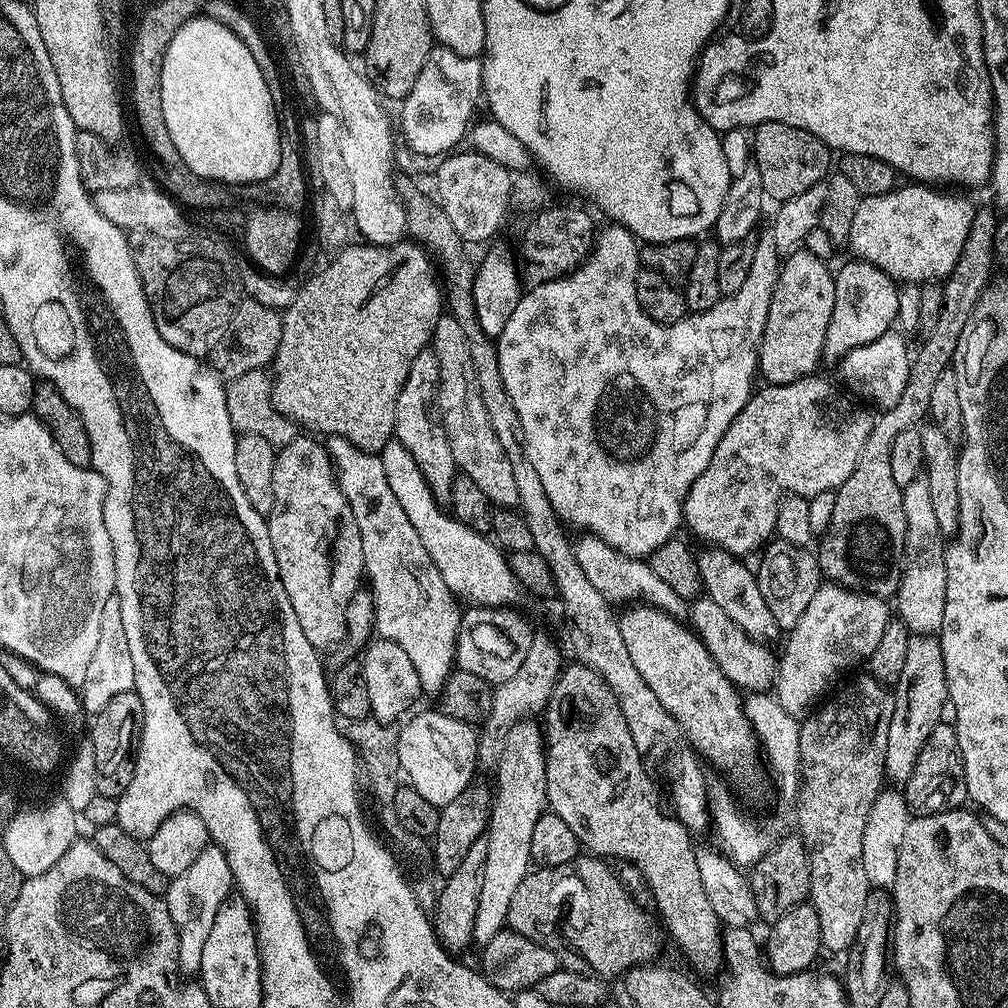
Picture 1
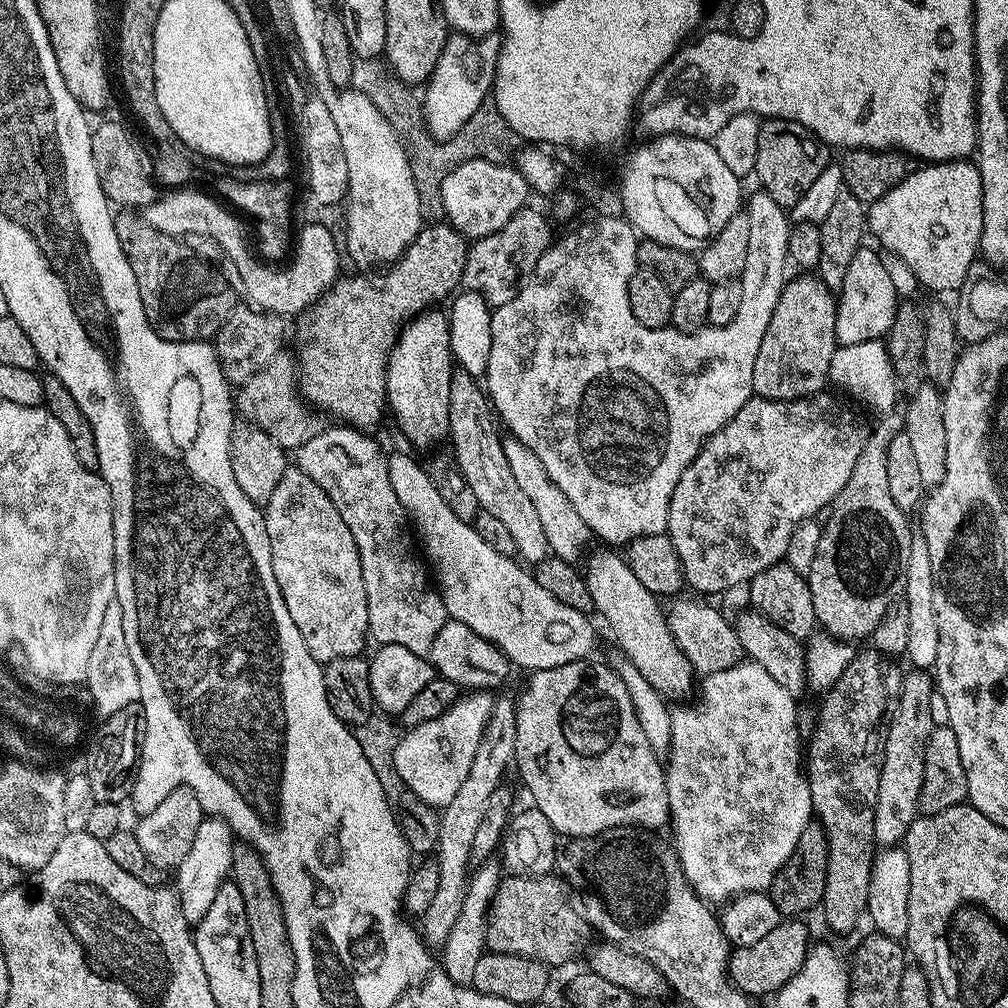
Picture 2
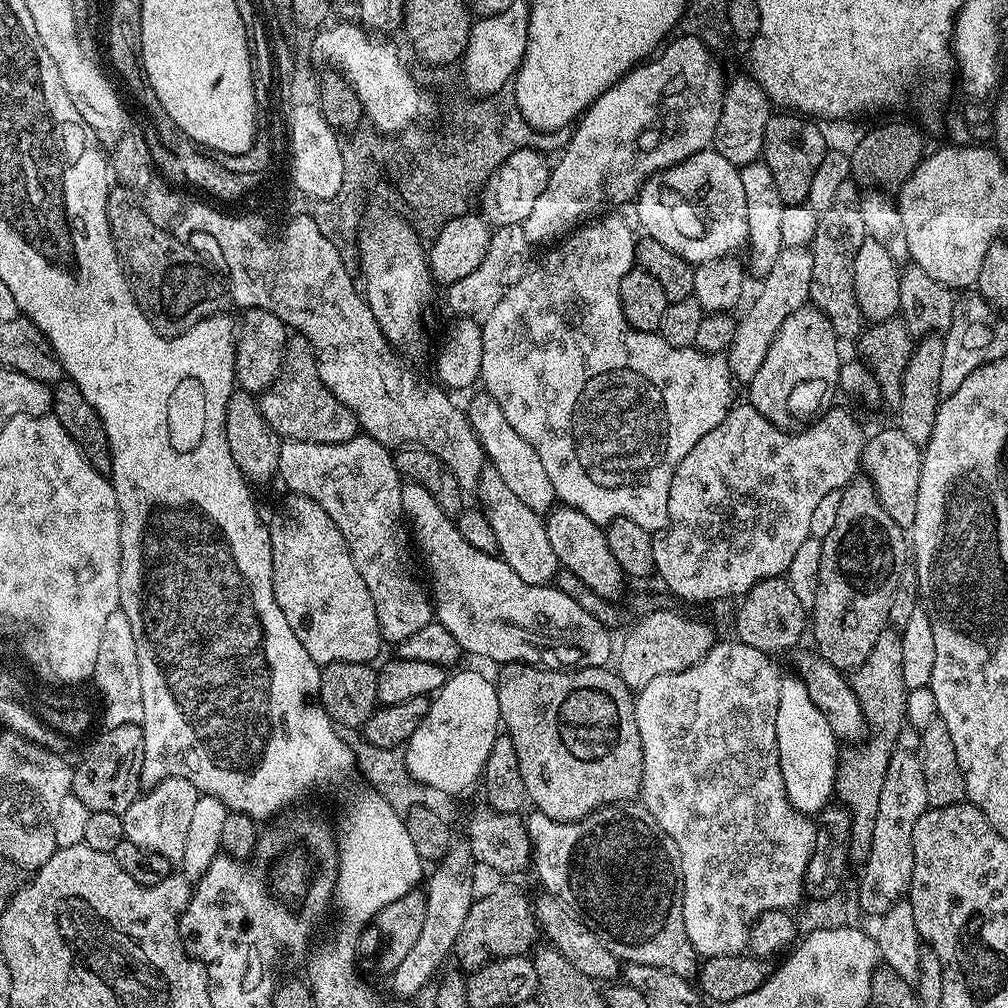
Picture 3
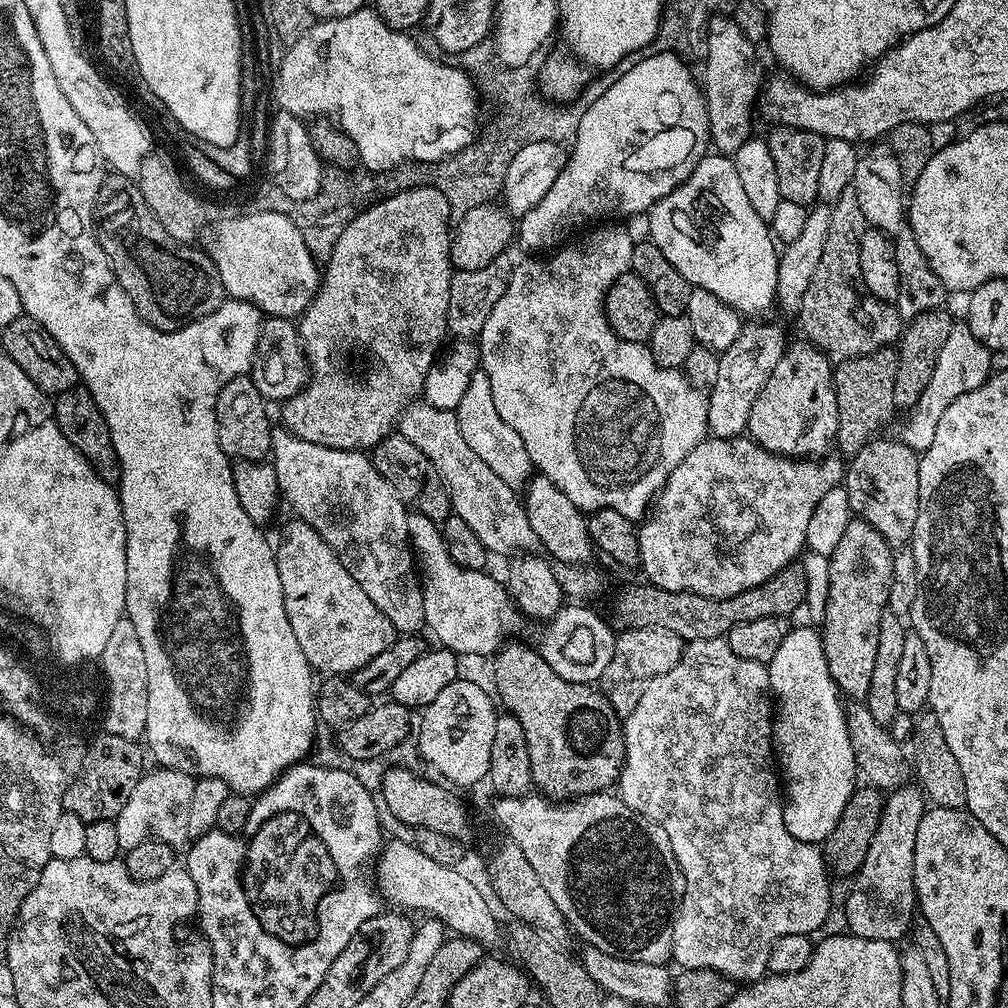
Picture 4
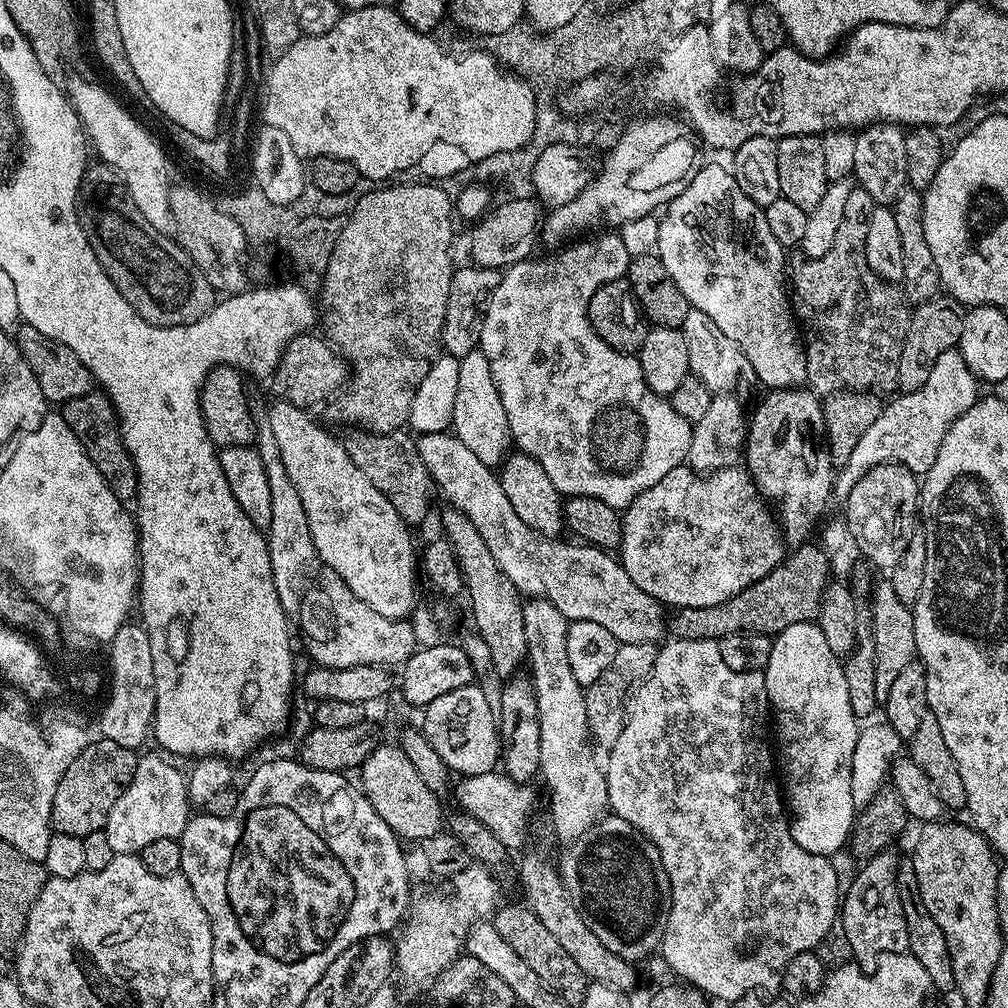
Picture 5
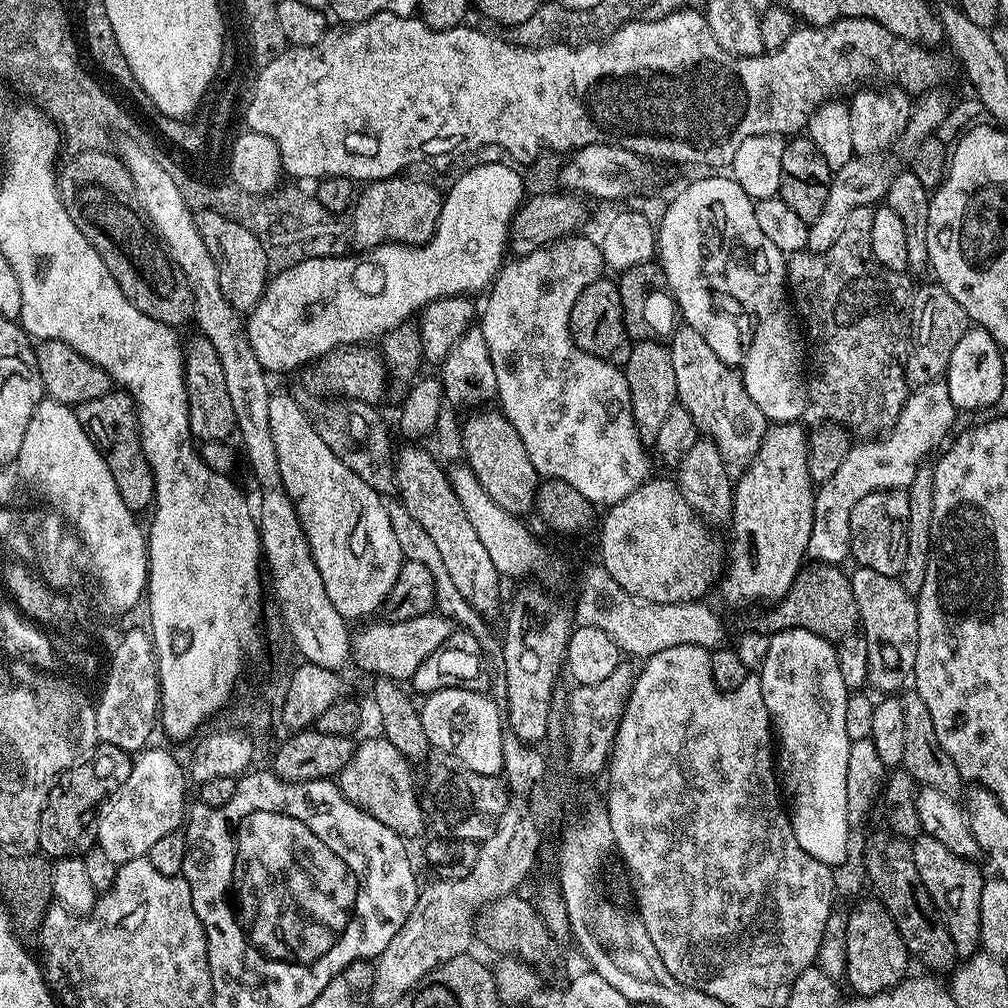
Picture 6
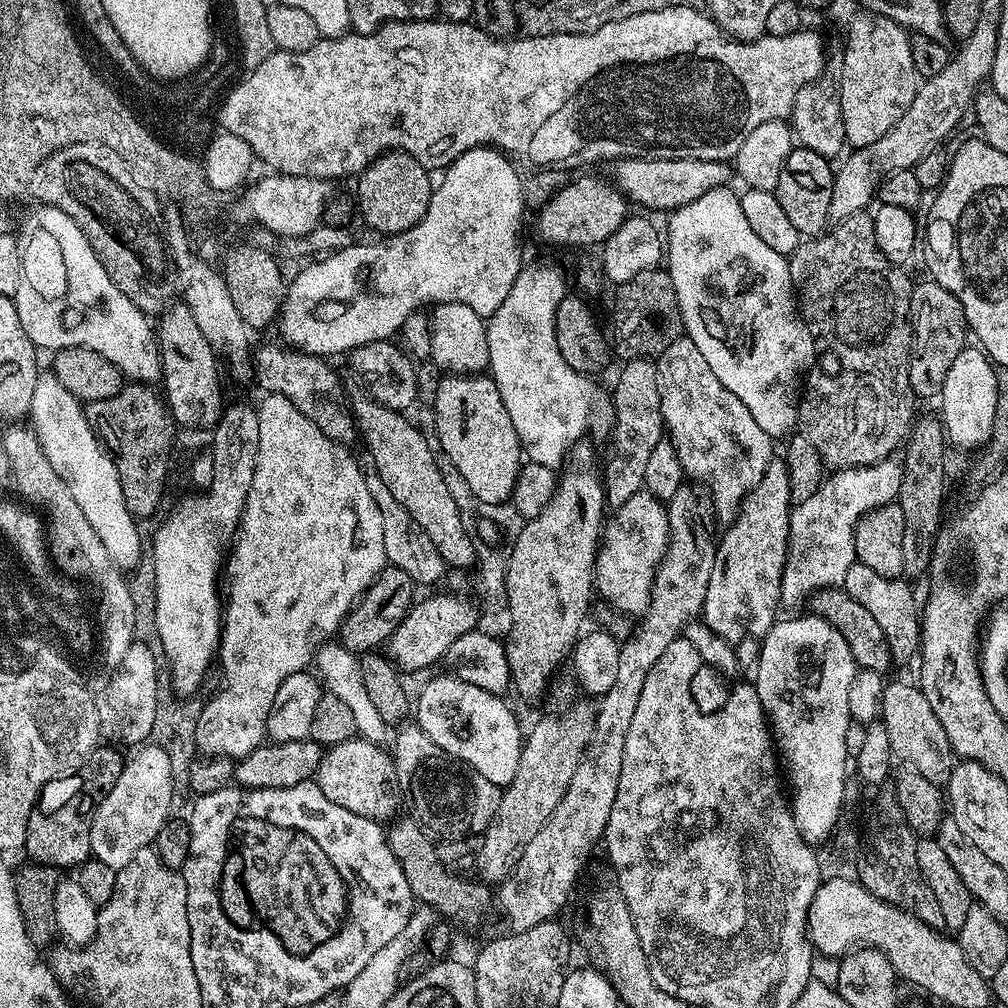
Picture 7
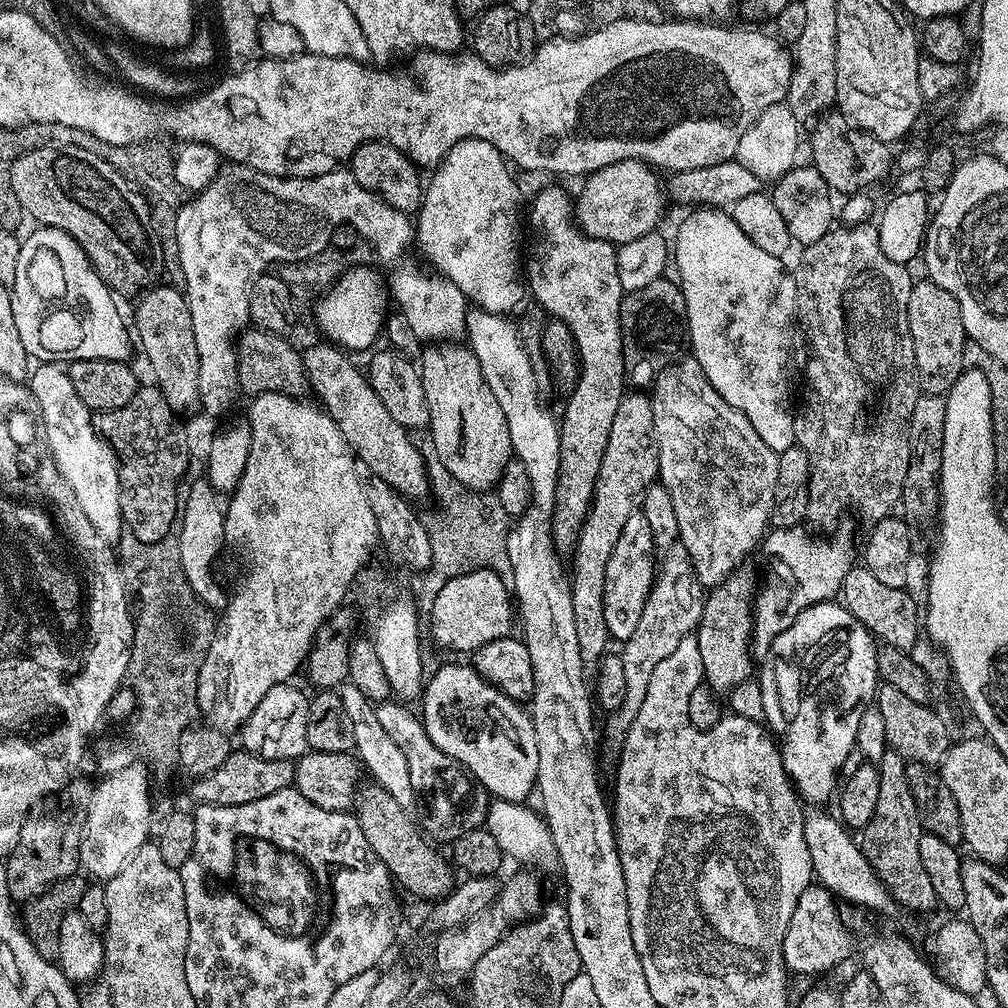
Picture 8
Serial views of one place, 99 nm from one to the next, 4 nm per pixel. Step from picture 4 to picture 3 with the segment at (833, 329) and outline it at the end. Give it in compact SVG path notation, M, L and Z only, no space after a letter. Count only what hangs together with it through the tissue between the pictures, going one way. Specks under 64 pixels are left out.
M849 178L838 186L830 206L819 213L816 222L816 233L810 245L814 258L814 278L812 279L812 294L810 297L814 307L826 316L837 337L859 337L862 332L862 317L858 298L854 294L854 254L858 254L858 246L866 238L862 226L862 210L860 201L861 189L855 180Z

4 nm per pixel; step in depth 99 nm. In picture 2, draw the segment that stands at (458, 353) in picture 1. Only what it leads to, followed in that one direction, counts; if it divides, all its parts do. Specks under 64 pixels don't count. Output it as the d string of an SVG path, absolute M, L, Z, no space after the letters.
M453 371L447 431L447 435L452 436L451 451L454 453L457 468L465 476L467 486L474 490L479 511L494 514L494 518L499 518L514 538L516 556L525 565L534 566L539 560L550 555L546 534L542 531L542 521L534 510L534 502L526 498L526 493L519 488L514 473L510 471L510 462L506 462L502 432L498 427L494 409L485 389L476 384L479 384L477 377L471 376L469 372Z

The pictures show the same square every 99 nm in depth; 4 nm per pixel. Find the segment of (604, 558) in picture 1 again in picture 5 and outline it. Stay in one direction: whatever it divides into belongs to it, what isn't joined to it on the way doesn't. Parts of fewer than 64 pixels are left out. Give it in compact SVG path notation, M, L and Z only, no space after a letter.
M479 350L459 357L459 362L451 431L467 449L471 449L471 453L475 453L479 461L495 469L503 464L506 455L503 448L512 444L512 435L498 386L494 386L494 374L490 374L490 362L486 362L486 354Z

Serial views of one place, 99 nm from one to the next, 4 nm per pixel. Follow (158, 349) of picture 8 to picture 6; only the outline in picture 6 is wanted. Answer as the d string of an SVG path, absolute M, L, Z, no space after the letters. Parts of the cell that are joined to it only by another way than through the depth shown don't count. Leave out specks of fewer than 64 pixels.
M199 334L185 343L184 349L184 385L188 395L188 417L190 430L197 441L227 441L230 434L236 432L234 405L226 391L226 382L222 378L222 361L210 341Z

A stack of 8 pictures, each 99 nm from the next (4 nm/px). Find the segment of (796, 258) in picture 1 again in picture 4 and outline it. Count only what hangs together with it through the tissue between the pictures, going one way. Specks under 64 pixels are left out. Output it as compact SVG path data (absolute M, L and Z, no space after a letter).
M807 342L799 343L793 348L791 345L785 351L778 366L774 366L774 374L766 378L766 386L762 386L758 398L754 398L746 432L751 439L763 446L767 452L774 453L775 456L820 458L833 447L838 430L838 402L836 388L832 384L834 368L820 349L812 347Z

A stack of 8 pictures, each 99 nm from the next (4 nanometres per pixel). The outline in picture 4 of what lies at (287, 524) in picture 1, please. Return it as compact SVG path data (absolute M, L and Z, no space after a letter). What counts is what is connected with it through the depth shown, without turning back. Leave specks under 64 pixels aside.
M299 518L284 528L284 537L280 540L280 548L275 549L278 578L282 578L282 594L286 606L286 618L290 618L290 627L294 630L294 638L298 638L298 646L302 646L302 654L306 654L306 662L317 673L328 672L329 677L340 678L345 674L355 674L370 658L378 658L382 650L389 648L398 638L395 626L366 598L366 590L346 570L346 566L338 558L338 554L329 546L309 524Z

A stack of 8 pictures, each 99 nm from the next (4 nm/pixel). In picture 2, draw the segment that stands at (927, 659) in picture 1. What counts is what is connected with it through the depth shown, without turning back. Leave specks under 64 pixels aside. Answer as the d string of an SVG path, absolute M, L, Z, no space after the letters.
M908 670L904 672L902 694L898 698L898 710L886 734L882 774L878 778L878 798L874 810L874 834L877 845L899 845L904 835L908 833L908 827L918 818L924 751L934 727L932 696L934 700L934 680L927 671Z

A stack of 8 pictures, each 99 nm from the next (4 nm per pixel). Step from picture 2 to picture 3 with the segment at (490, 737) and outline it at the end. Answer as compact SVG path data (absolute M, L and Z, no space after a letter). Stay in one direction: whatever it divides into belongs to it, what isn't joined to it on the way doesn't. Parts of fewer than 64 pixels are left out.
M456 842L448 849L444 859L435 865L436 873L429 875L428 888L424 892L426 898L426 919L422 931L418 934L418 942L402 962L390 973L392 988L400 996L416 996L428 983L433 983L432 975L445 967L444 959L453 955L456 939L462 930L462 922L466 922L466 914L470 914L470 906L474 899L472 893L472 852L467 843Z

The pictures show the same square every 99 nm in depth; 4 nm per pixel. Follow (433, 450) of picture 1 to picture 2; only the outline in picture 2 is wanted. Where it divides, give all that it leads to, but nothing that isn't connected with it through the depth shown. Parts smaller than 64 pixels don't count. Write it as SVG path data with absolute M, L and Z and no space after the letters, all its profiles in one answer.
M425 310L419 316L413 316L399 329L396 343L388 355L387 366L387 407L396 418L397 424L405 436L416 446L426 448L432 445L441 434L447 433L449 428L449 400L450 386L454 361L450 346L449 317L440 310Z

